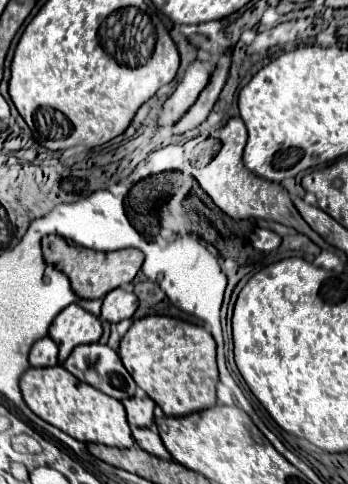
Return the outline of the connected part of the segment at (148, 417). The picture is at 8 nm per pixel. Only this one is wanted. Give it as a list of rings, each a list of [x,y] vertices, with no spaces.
[[[126,398],[122,400],[124,408],[126,408],[126,416],[128,416],[128,424],[130,426],[140,426],[140,428],[148,428],[154,422],[154,402],[150,398]]]

